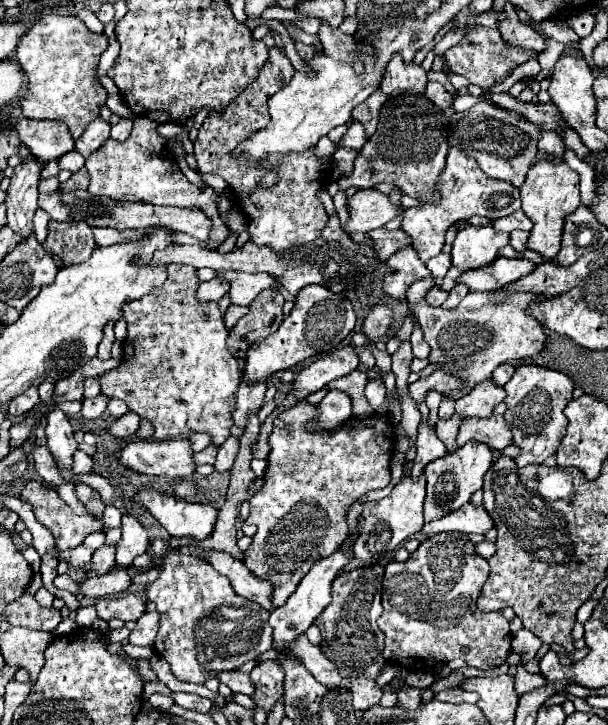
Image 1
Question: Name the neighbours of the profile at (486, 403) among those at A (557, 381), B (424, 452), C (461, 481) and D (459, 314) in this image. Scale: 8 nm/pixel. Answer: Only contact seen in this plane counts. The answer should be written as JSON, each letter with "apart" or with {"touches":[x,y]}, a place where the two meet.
{"A":{"touches":[506,393]},"B":"apart","C":"apart","D":{"touches":[473,388]}}

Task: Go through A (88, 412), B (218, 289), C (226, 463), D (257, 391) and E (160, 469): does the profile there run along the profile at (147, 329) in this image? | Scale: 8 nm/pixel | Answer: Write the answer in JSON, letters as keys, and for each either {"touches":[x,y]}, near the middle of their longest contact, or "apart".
{"A":{"touches":[106,395]},"B":{"touches":[202,301]},"C":{"touches":[225,440]},"D":{"touches":[234,401]},"E":{"touches":[168,439]}}

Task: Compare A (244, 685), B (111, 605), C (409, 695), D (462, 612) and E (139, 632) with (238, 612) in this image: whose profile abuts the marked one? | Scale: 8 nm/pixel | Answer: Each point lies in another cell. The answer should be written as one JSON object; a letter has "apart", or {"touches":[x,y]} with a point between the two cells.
{"A":{"touches":[226,671]},"B":{"touches":[144,595]},"C":"apart","D":"apart","E":{"touches":[158,626]}}

